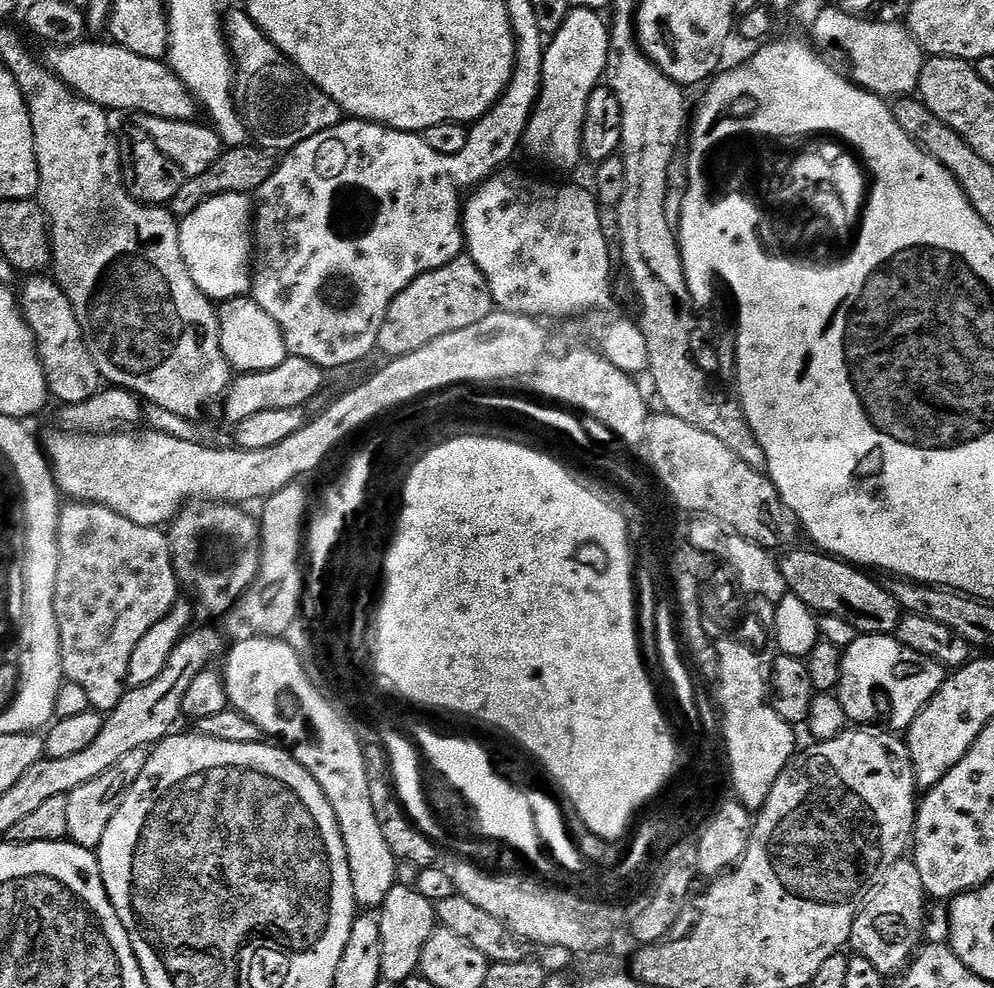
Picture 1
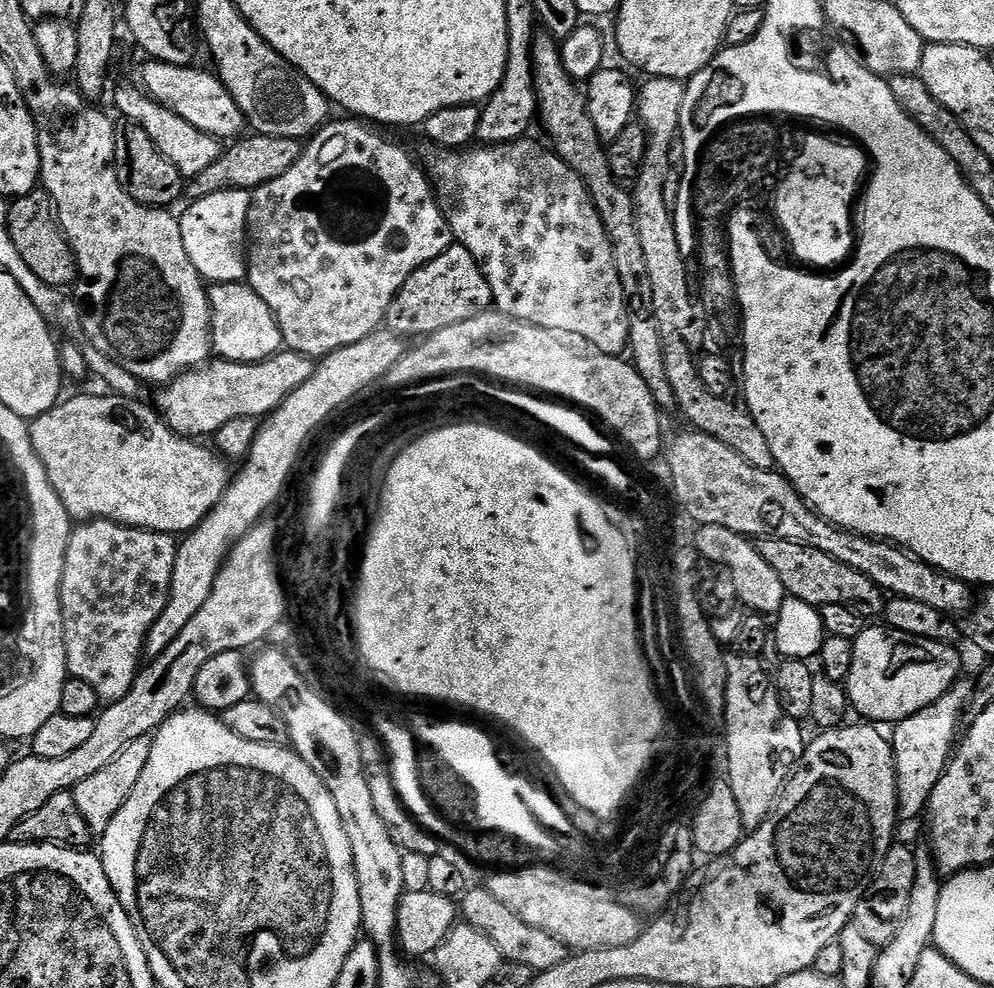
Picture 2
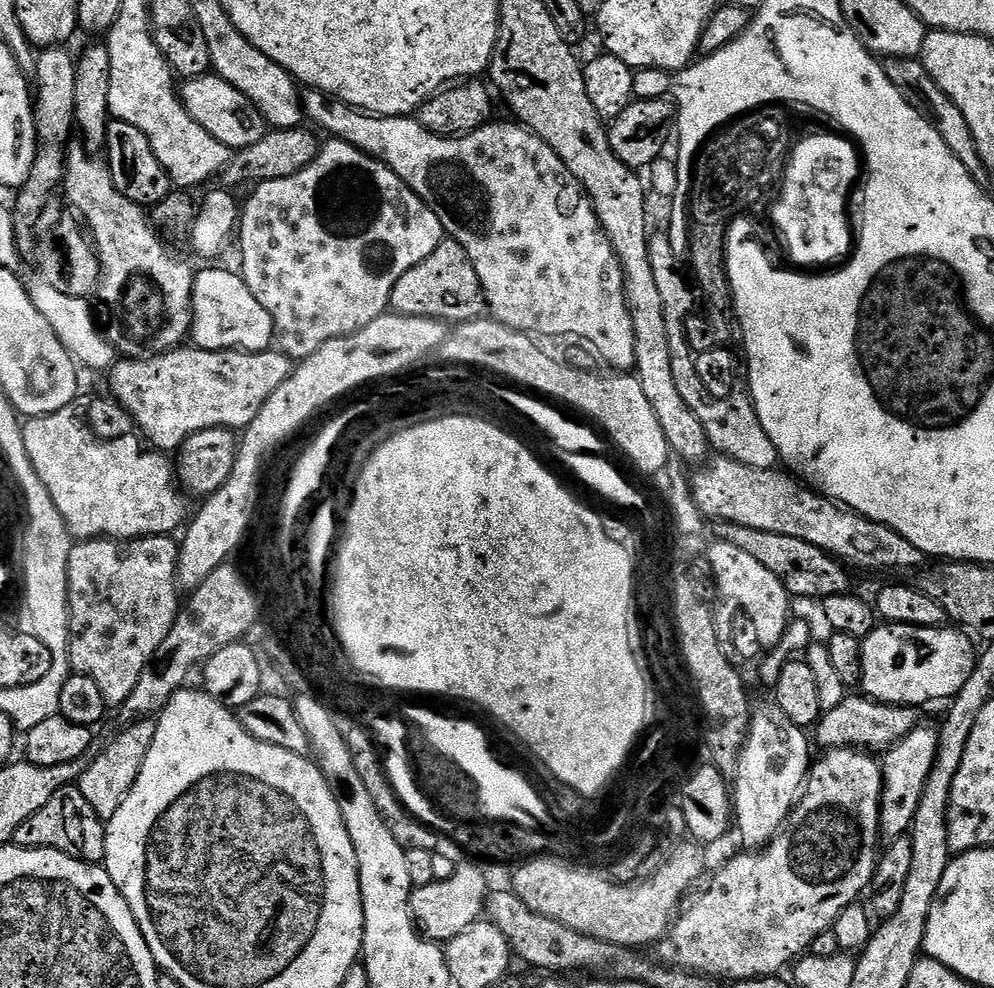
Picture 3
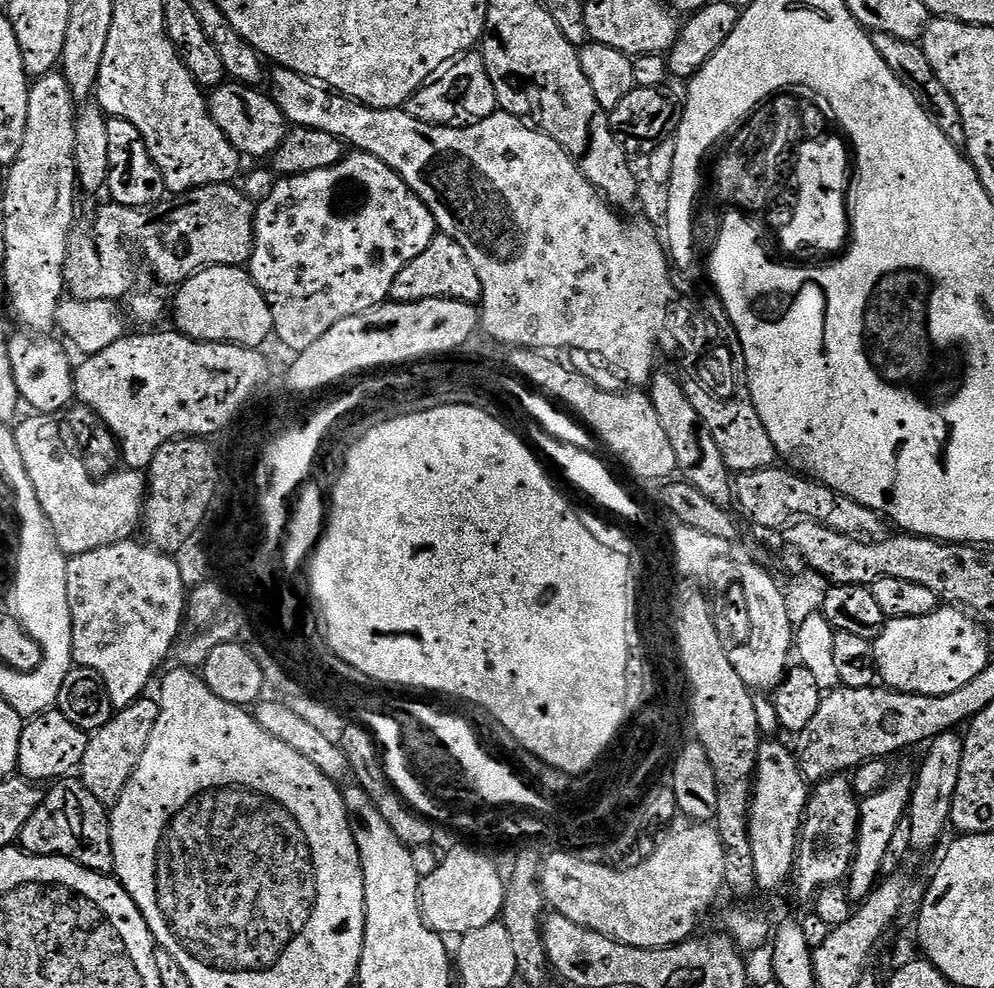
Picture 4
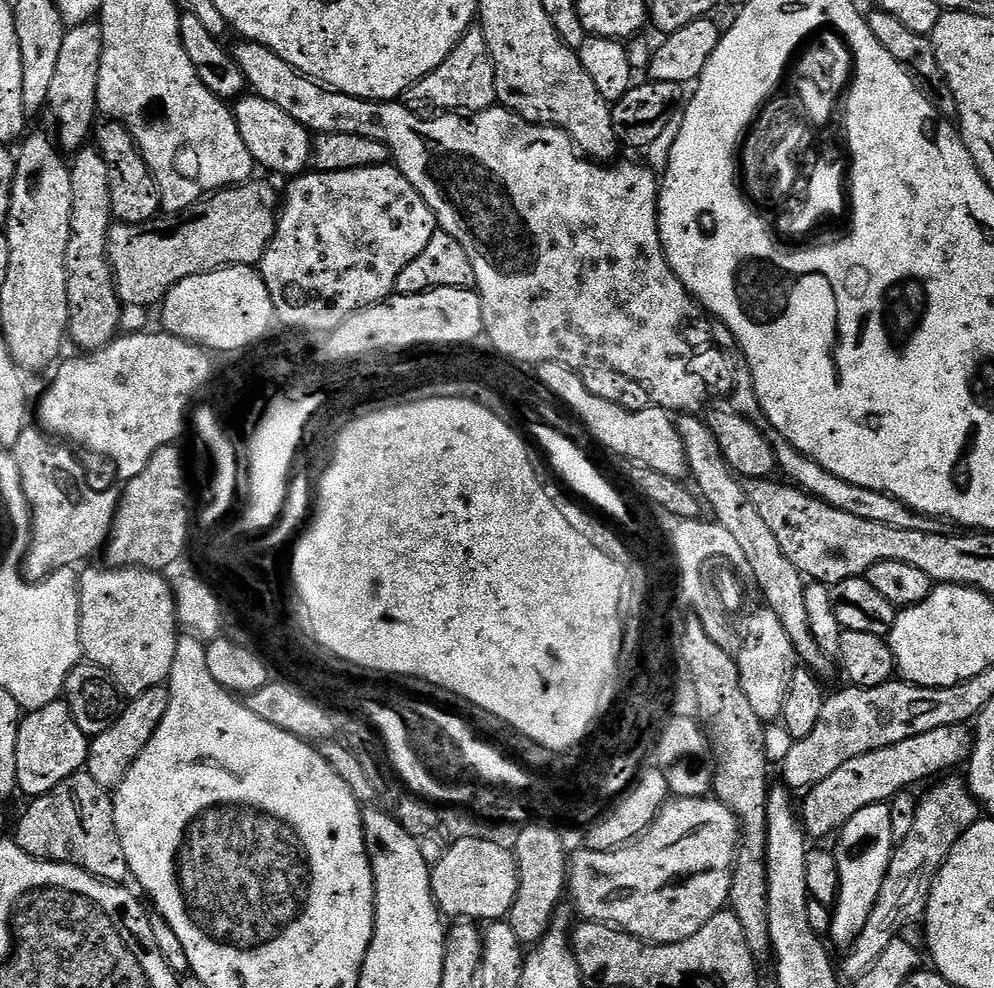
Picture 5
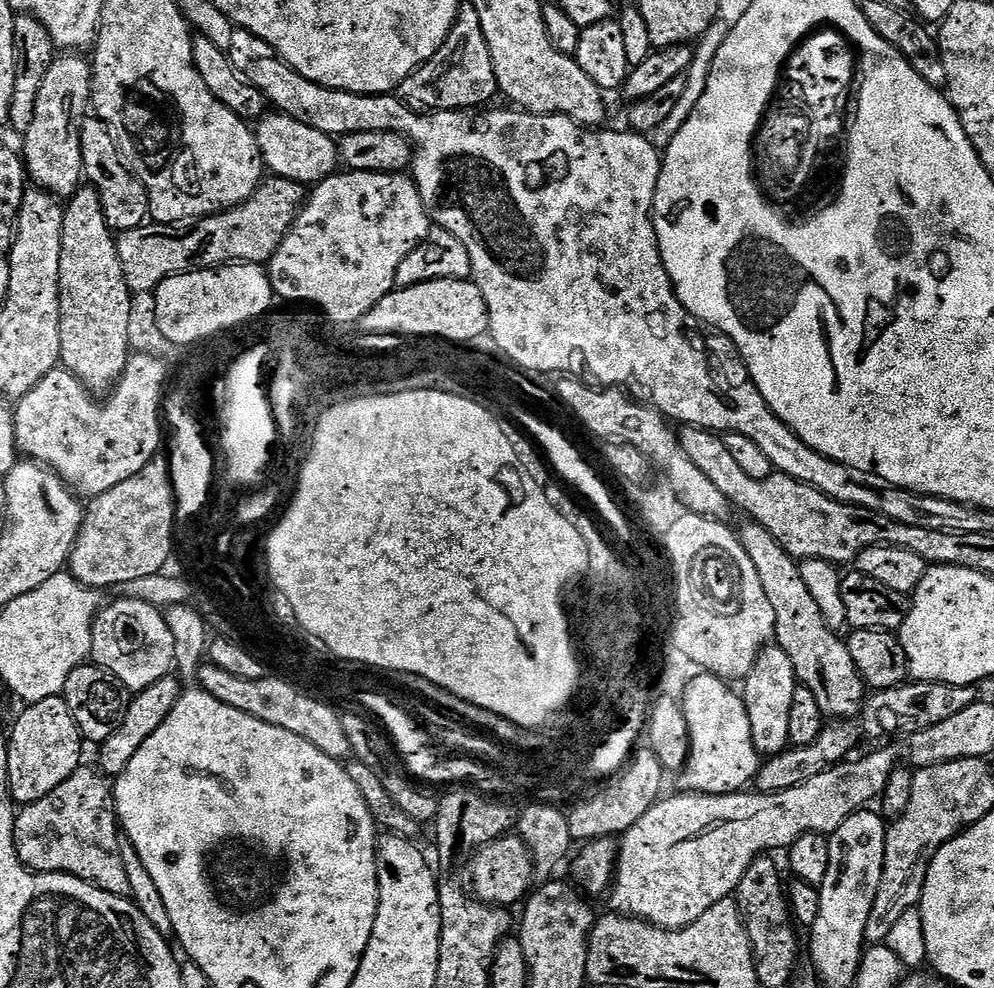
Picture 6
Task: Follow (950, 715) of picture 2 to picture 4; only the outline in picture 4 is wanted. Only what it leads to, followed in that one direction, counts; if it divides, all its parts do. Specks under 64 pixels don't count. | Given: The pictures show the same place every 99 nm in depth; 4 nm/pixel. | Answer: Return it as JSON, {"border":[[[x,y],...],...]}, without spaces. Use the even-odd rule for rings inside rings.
{"border":[[[900,776],[897,780],[889,779],[884,787],[860,800],[859,836],[856,839],[856,852],[852,855],[852,869],[846,877],[848,897],[853,902],[867,900],[876,889],[884,872],[882,858],[886,858],[886,849],[890,846],[890,838],[894,838],[894,830],[898,830],[898,822],[905,819],[911,797],[912,780]]]}

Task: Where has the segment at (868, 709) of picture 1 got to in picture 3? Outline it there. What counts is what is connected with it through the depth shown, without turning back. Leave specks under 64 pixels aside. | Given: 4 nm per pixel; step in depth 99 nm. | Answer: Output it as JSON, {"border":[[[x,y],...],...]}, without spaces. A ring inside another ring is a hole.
{"border":[[[881,623],[862,641],[862,678],[859,687],[869,700],[877,700],[883,704],[921,706],[920,704],[928,704],[931,700],[951,701],[958,690],[966,686],[966,678],[970,678],[976,665],[978,648],[972,643],[973,637],[956,626],[919,628],[909,624]]]}

